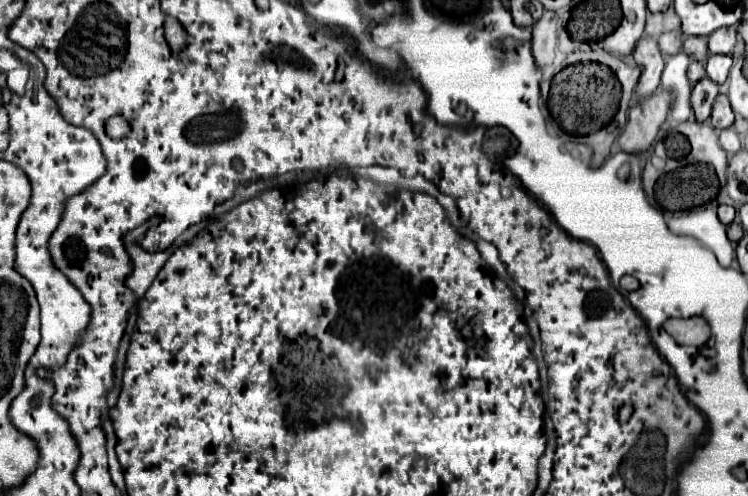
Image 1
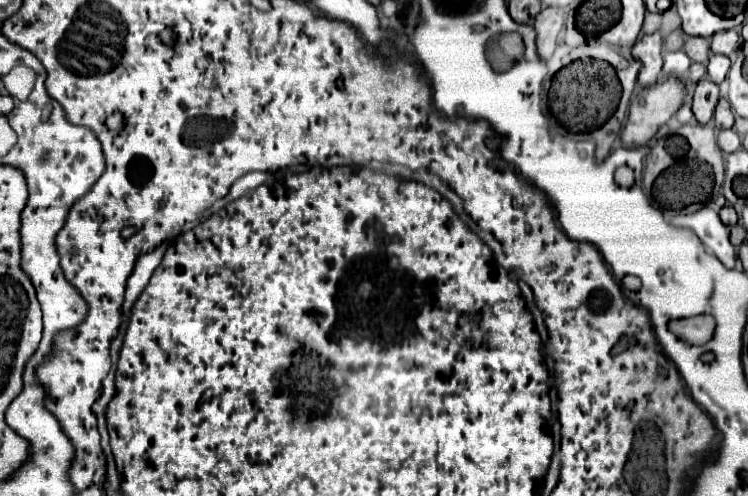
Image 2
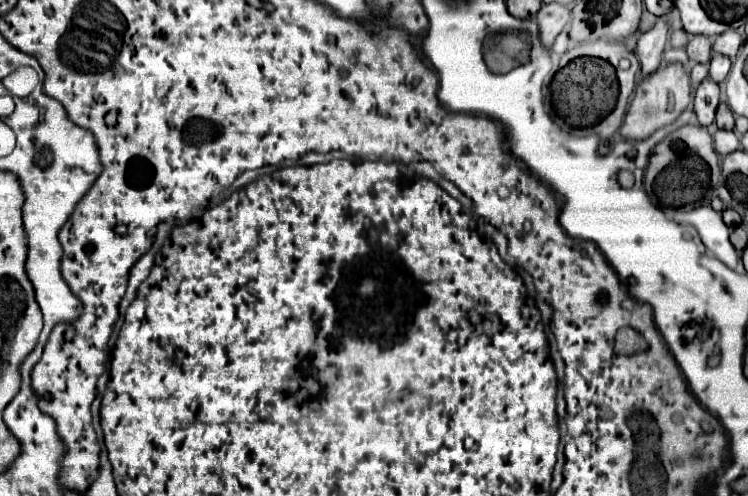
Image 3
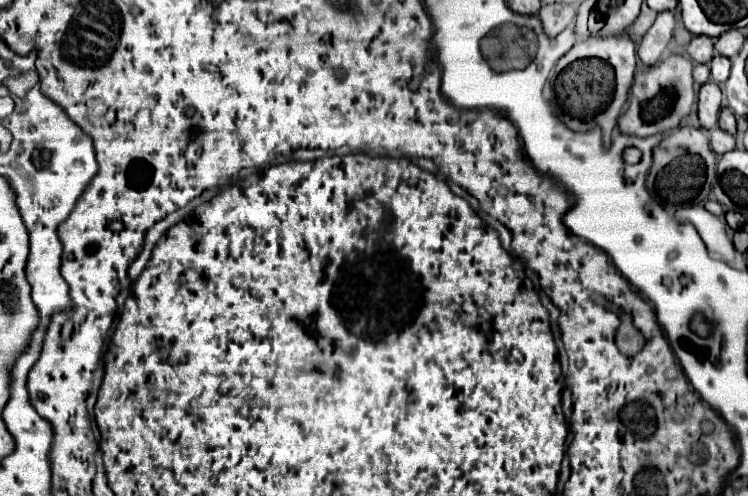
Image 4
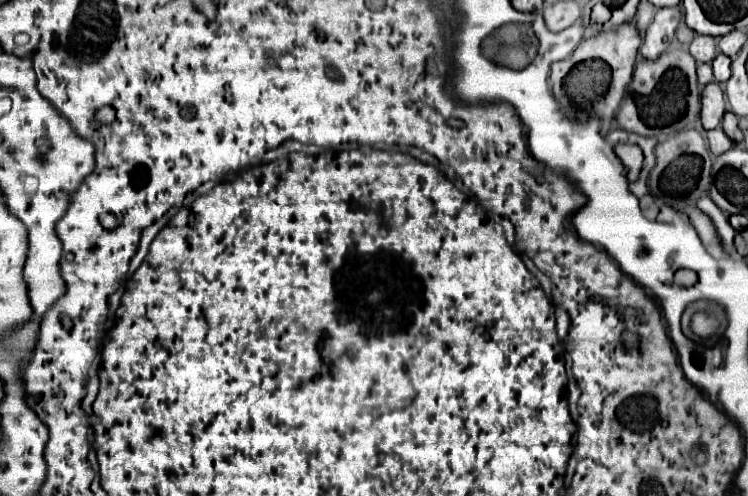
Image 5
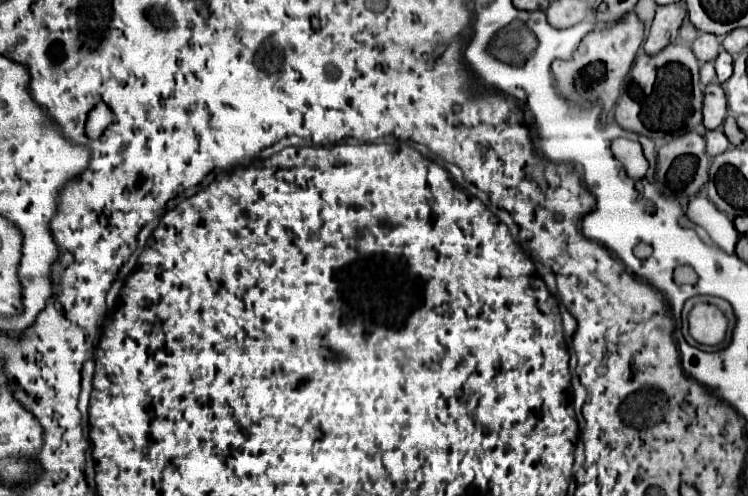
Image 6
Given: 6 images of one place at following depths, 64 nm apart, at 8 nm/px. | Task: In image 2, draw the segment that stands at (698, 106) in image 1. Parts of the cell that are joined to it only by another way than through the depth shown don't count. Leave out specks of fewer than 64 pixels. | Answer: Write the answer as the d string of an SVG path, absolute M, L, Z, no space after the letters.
M704 78L698 82L694 90L694 102L692 102L692 112L698 118L700 124L708 124L714 116L714 108L718 102L718 84L714 84L710 78Z

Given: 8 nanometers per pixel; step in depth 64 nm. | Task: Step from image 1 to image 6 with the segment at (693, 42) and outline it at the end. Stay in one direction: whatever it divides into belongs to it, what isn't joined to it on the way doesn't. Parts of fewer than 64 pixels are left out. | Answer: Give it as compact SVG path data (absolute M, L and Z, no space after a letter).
M700 34L694 44L692 44L694 54L698 56L698 60L704 64L708 60L714 60L720 54L720 38L712 36L712 34Z

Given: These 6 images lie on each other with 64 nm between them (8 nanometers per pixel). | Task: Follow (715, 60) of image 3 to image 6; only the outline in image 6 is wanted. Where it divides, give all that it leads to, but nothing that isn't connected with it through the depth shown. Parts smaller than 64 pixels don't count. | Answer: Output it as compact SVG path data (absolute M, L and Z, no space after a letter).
M722 50L716 58L716 76L720 84L732 76L732 56L726 50Z

